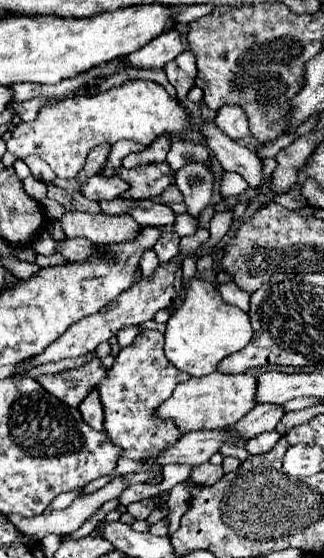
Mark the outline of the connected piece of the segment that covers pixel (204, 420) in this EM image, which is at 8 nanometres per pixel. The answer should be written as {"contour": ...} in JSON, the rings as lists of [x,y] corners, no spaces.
{"contour":[[[215,373],[203,379],[189,379],[175,387],[173,395],[159,405],[155,417],[163,417],[163,421],[173,421],[179,433],[229,427],[237,423],[241,417],[245,417],[249,409],[255,407],[255,391],[257,379],[251,373],[241,375]]]}

